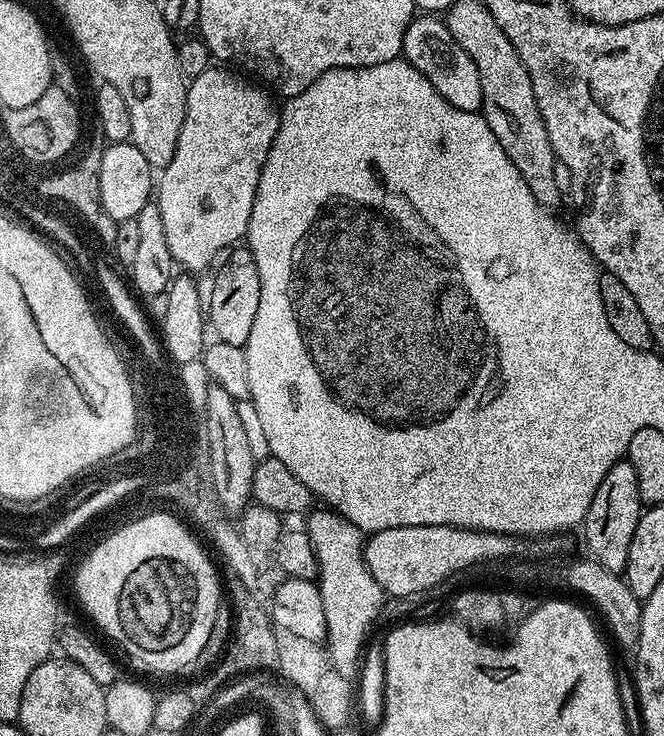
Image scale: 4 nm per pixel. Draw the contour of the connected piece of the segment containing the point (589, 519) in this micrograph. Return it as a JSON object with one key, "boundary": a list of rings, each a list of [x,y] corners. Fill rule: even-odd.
{"boundary":[[[625,458],[606,470],[606,478],[598,482],[598,490],[594,490],[590,510],[586,510],[582,531],[584,544],[588,547],[587,555],[608,571],[623,573],[626,558],[630,558],[630,541],[634,538],[634,530],[638,530],[641,511],[638,476],[634,474],[632,463]]]}

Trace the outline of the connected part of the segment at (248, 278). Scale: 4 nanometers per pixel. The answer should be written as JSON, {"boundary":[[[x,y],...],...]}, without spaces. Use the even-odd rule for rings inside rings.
{"boundary":[[[247,246],[233,247],[219,261],[216,272],[210,308],[206,312],[207,325],[217,341],[243,348],[250,338],[254,318],[258,315],[258,294],[262,294],[262,282],[258,278],[258,265],[254,262],[254,254]]]}

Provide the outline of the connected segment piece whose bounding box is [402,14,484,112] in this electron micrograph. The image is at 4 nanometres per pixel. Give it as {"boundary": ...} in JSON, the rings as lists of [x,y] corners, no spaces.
{"boundary":[[[420,14],[412,21],[412,25],[404,35],[403,59],[414,65],[422,75],[458,110],[480,112],[484,107],[482,82],[478,74],[478,66],[474,66],[474,58],[454,42],[454,34],[445,26],[443,19],[432,14]]]}

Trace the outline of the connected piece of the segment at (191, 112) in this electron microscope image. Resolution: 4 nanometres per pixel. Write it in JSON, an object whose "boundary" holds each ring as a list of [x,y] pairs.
{"boundary":[[[209,66],[202,74],[191,77],[182,134],[178,134],[174,158],[170,158],[168,165],[159,173],[158,187],[154,192],[154,202],[162,210],[162,227],[166,230],[170,254],[179,267],[180,264],[184,267],[181,269],[185,273],[197,274],[213,267],[221,253],[247,237],[260,171],[280,125],[280,113],[275,102],[259,83],[224,66]]]}

